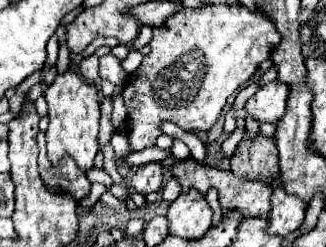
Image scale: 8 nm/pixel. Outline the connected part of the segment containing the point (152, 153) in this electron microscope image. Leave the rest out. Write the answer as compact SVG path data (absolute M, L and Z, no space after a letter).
M157 147L146 148L144 150L131 153L127 156L127 162L131 165L139 165L150 162L162 162L173 157L171 149L158 149Z

